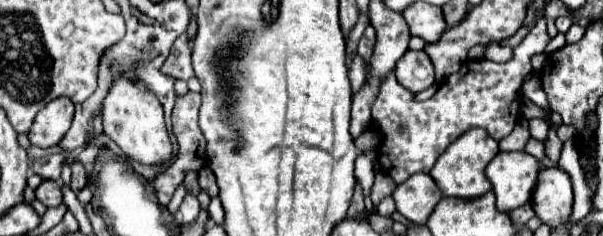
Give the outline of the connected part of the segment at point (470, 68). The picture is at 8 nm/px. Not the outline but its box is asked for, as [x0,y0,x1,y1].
[373,18,549,184]

